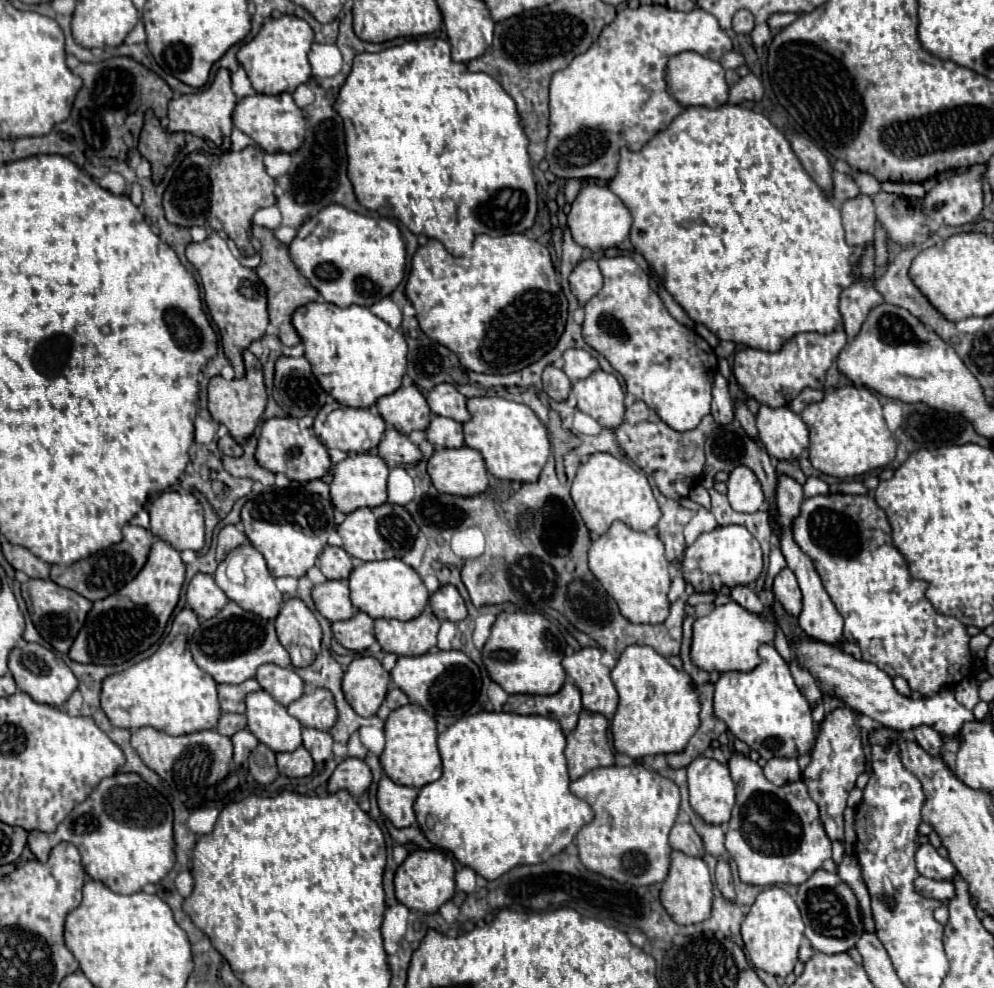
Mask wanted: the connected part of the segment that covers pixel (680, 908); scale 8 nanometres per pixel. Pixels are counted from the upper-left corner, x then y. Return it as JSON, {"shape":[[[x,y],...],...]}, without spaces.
{"shape":[[[672,851],[670,871],[660,889],[660,903],[678,925],[692,925],[692,923],[700,923],[706,917],[710,917],[712,879],[710,879],[708,865],[700,857],[690,857],[680,851]]]}

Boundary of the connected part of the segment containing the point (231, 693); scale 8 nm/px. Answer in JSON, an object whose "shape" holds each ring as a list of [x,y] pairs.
{"shape":[[[246,679],[244,683],[238,683],[238,685],[218,685],[220,709],[224,713],[244,713],[246,695],[252,691],[258,691],[258,689],[260,689],[260,685],[256,679]]]}

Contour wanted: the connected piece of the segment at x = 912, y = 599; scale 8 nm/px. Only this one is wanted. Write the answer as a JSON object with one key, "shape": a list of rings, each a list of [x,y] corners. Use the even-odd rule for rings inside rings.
{"shape":[[[816,495],[804,499],[800,515],[792,521],[792,533],[798,547],[812,559],[826,593],[844,617],[844,633],[850,633],[858,643],[864,661],[874,663],[890,677],[904,677],[910,689],[924,697],[932,697],[972,673],[966,627],[956,617],[936,613],[924,595],[926,583],[910,577],[906,559],[892,545],[886,513],[876,505],[872,495]]]}

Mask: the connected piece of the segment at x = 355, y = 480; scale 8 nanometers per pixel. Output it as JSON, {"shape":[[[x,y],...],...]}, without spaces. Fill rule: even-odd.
{"shape":[[[354,453],[348,455],[334,467],[332,483],[330,483],[330,497],[336,509],[342,513],[352,513],[358,507],[378,507],[386,503],[386,481],[388,481],[388,465],[378,455],[370,453]]]}

